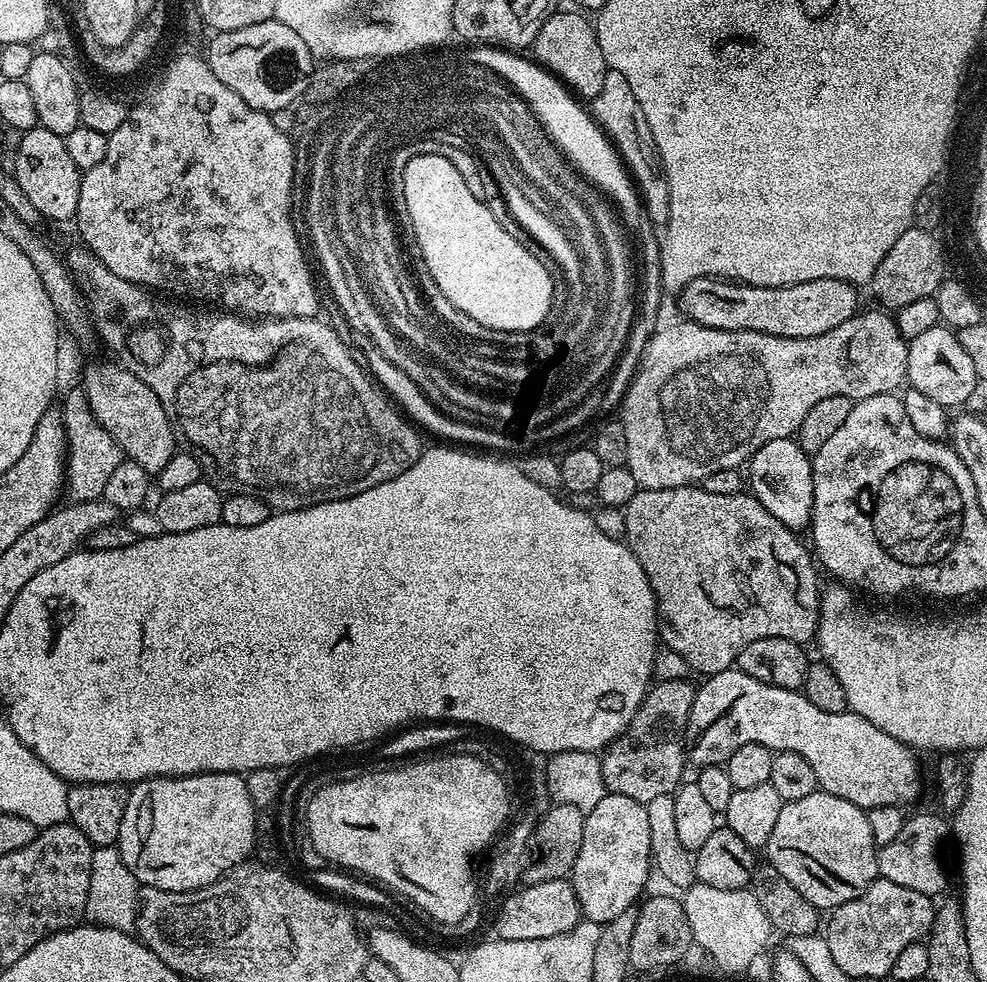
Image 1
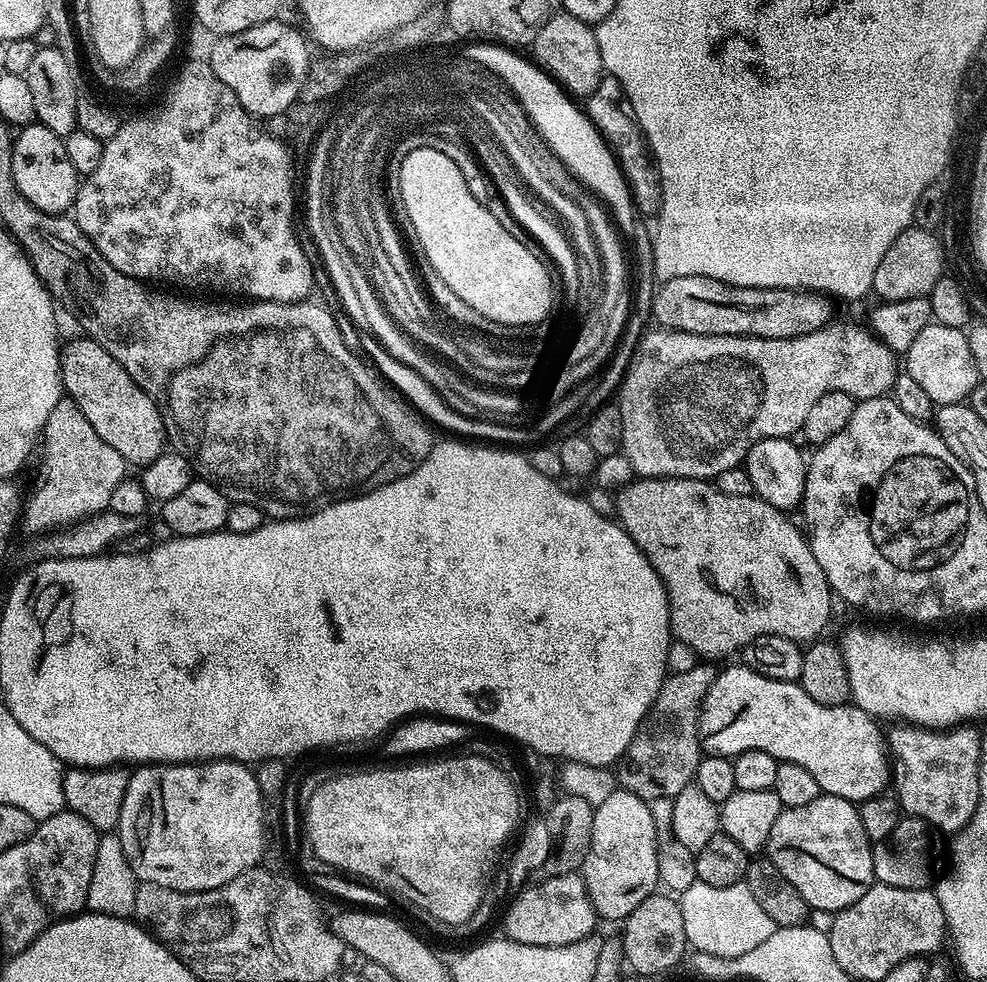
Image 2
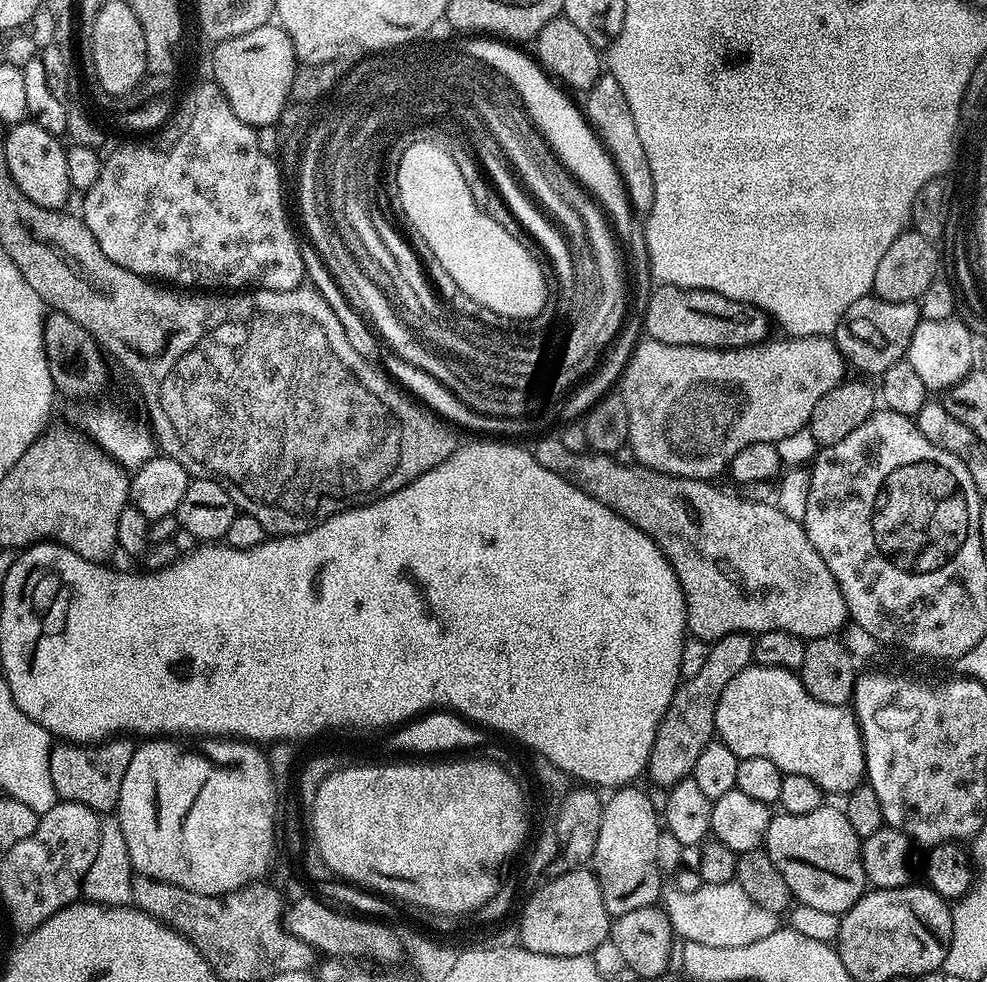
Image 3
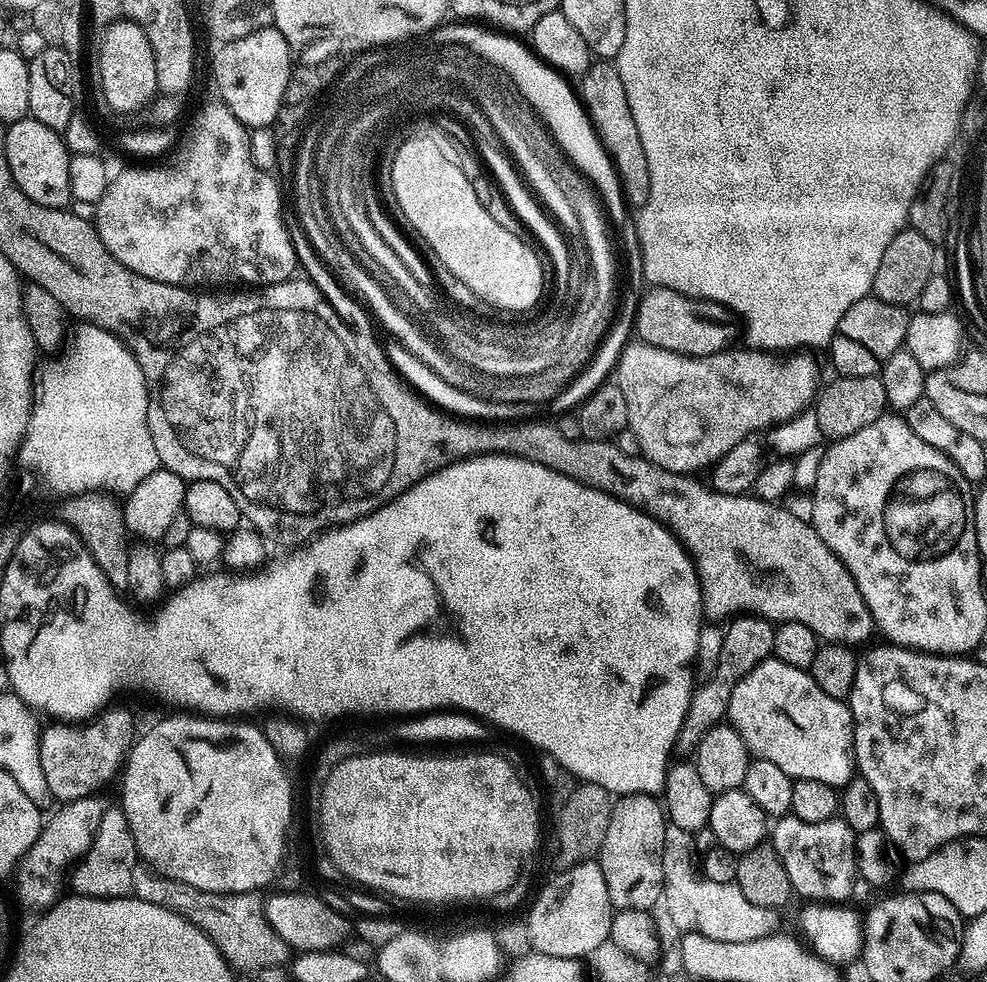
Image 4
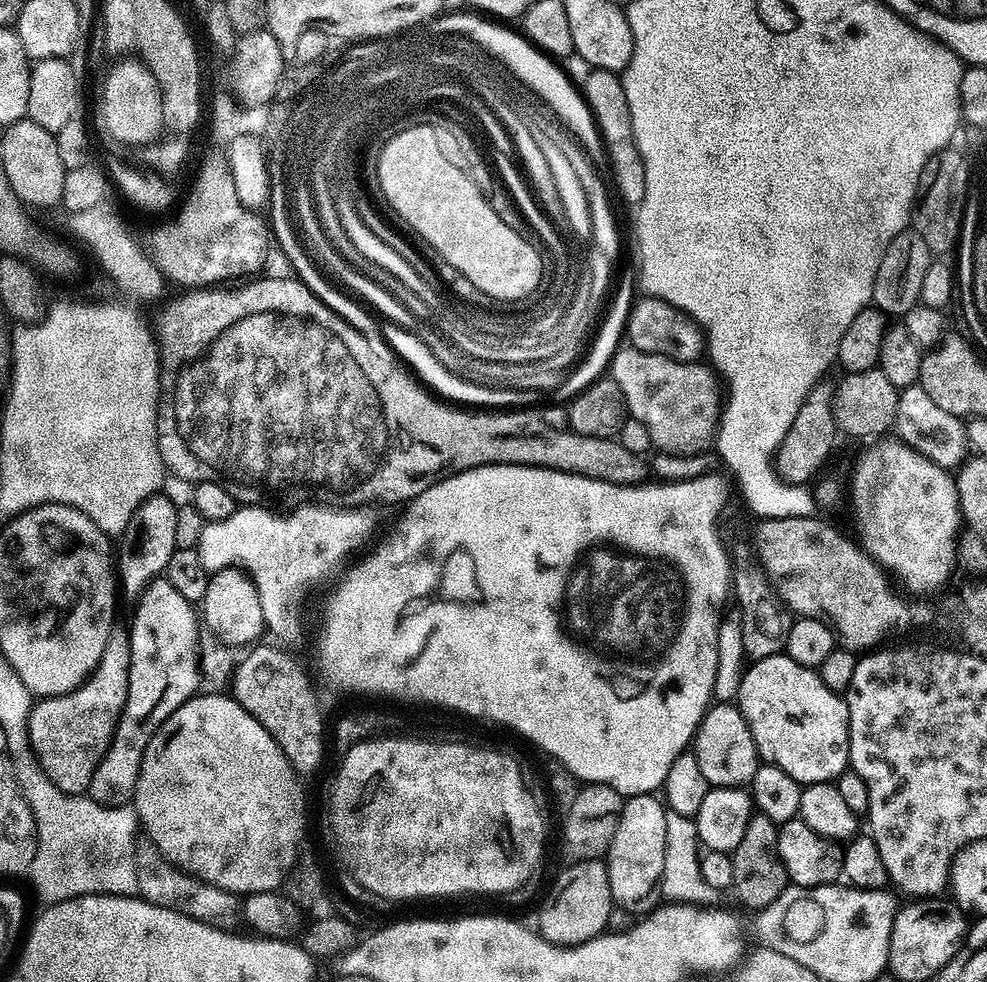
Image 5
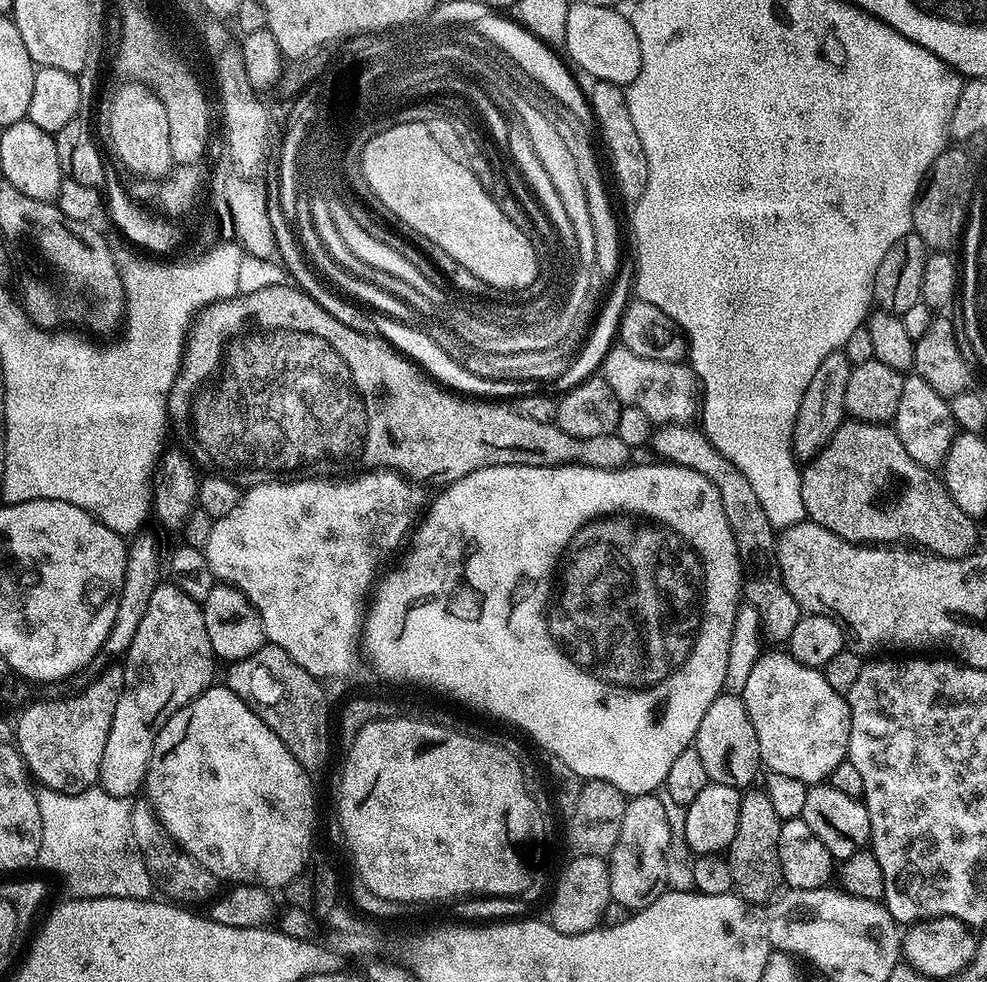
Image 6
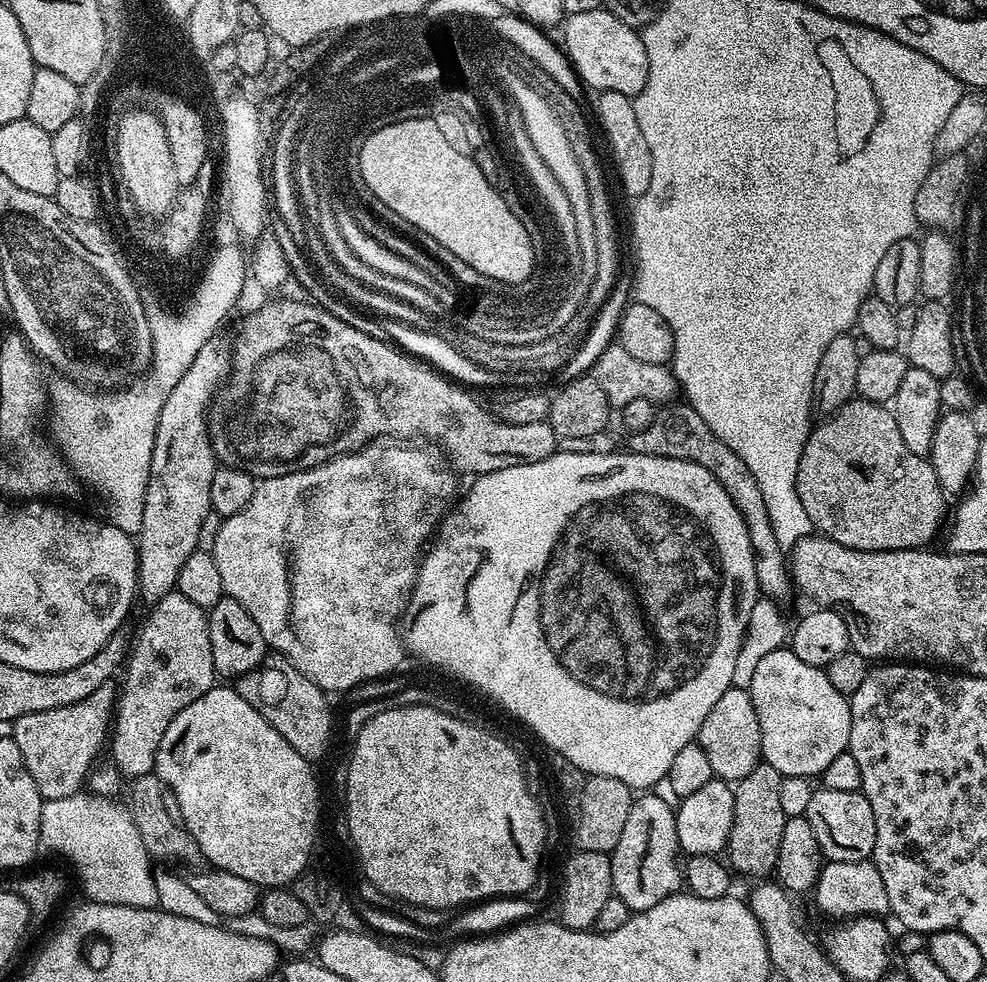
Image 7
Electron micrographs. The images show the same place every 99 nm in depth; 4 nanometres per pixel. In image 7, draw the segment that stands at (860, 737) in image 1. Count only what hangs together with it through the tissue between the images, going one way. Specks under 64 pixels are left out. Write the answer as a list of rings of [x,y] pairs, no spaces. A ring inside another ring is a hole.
[[[785,646],[766,654],[754,670],[754,678],[747,688],[758,714],[760,727],[760,755],[763,763],[774,766],[781,776],[819,777],[838,758],[838,754],[848,751],[850,742],[850,700],[834,686],[823,668],[806,666],[802,658],[792,653],[791,647]]]

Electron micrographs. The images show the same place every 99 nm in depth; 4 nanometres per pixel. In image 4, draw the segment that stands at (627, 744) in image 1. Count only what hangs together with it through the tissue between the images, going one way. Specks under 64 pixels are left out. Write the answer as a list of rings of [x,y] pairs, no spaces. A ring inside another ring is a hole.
[[[740,614],[727,621],[724,628],[722,655],[718,658],[718,670],[710,682],[700,684],[692,693],[692,704],[684,719],[680,731],[679,747],[695,749],[702,737],[716,724],[721,723],[728,715],[730,694],[734,694],[734,686],[754,670],[763,660],[769,659],[774,650],[774,636],[777,625],[765,616]]]

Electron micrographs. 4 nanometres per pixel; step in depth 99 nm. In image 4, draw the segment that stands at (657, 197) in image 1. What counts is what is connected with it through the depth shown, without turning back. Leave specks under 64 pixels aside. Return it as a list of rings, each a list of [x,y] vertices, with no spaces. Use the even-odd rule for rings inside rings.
[[[593,62],[578,80],[578,95],[588,113],[604,149],[610,154],[612,164],[620,176],[620,186],[629,205],[639,206],[650,198],[650,162],[646,162],[646,150],[642,150],[642,138],[638,138],[638,126],[634,114],[630,114],[630,102],[626,102],[626,86],[615,63]]]

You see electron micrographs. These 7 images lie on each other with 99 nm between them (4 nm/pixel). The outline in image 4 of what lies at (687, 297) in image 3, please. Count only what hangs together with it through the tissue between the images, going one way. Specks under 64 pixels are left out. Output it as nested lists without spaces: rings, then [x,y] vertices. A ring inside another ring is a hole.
[[[649,287],[647,291],[639,297],[636,307],[634,332],[639,343],[683,356],[709,356],[725,351],[738,336],[738,324],[732,313],[712,300],[696,300],[669,288]]]

